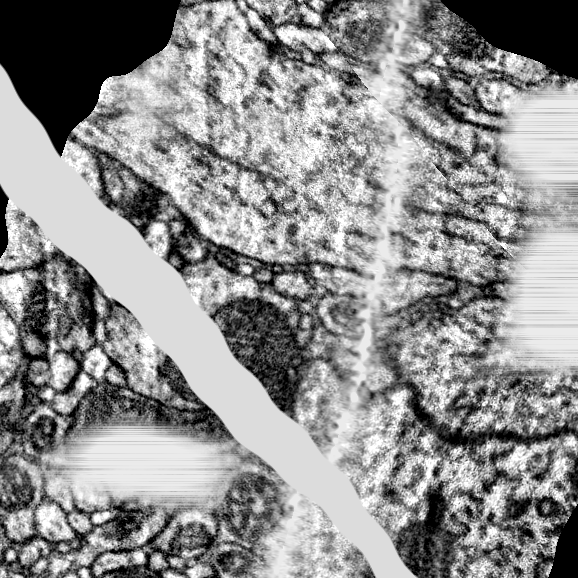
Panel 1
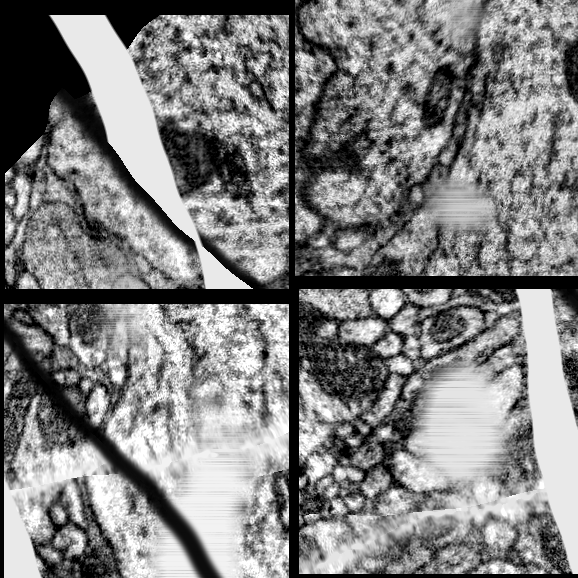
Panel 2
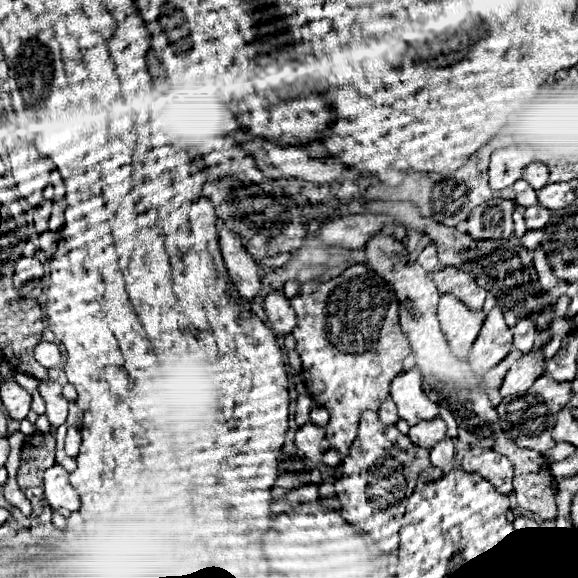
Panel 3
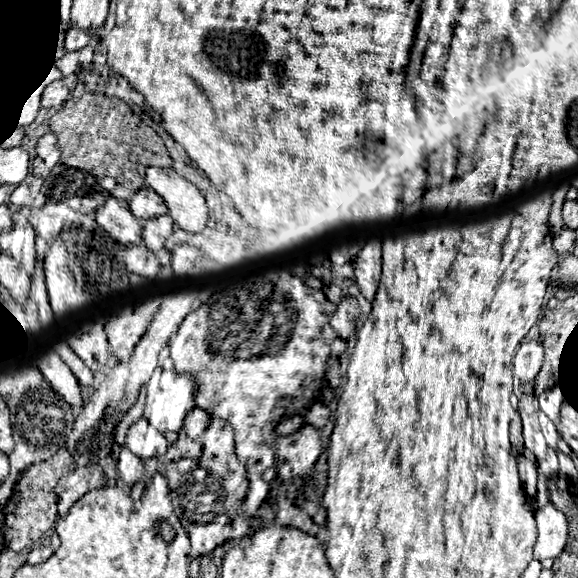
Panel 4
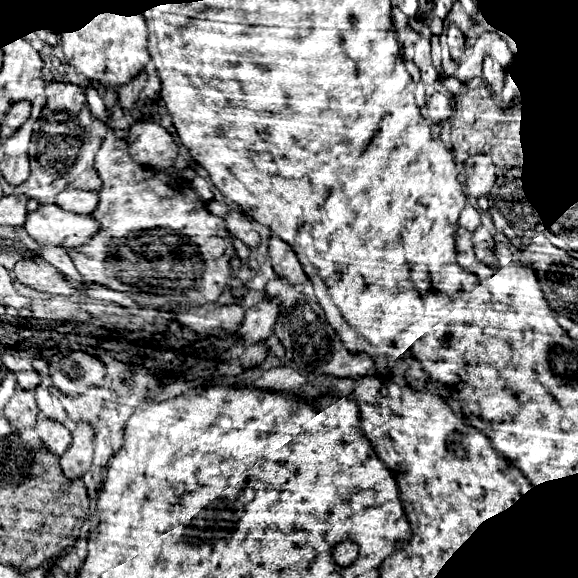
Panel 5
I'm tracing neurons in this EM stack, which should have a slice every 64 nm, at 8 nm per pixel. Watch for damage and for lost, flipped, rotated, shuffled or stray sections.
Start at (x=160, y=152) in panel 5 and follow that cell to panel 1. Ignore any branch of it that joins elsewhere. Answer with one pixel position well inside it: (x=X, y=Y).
(x=155, y=238)

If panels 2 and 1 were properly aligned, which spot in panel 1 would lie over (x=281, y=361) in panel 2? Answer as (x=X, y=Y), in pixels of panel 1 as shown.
(x=363, y=125)

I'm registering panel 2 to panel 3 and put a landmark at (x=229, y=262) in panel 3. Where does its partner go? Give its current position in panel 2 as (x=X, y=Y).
(x=125, y=348)

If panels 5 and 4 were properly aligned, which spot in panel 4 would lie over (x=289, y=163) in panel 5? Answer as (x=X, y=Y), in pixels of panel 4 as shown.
(x=411, y=372)

